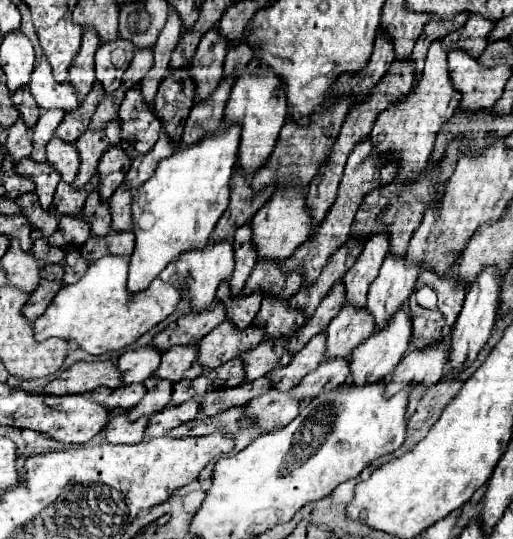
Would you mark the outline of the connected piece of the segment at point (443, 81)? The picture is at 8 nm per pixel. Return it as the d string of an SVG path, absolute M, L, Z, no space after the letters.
M436 39L428 49L426 67L422 71L422 77L418 79L418 85L414 85L410 93L402 95L402 99L392 103L386 111L382 111L370 133L376 153L382 155L390 151L400 155L398 179L416 179L418 173L428 167L436 133L452 117L458 105L460 93L452 89L452 79L448 75L448 53L442 45L442 39Z

